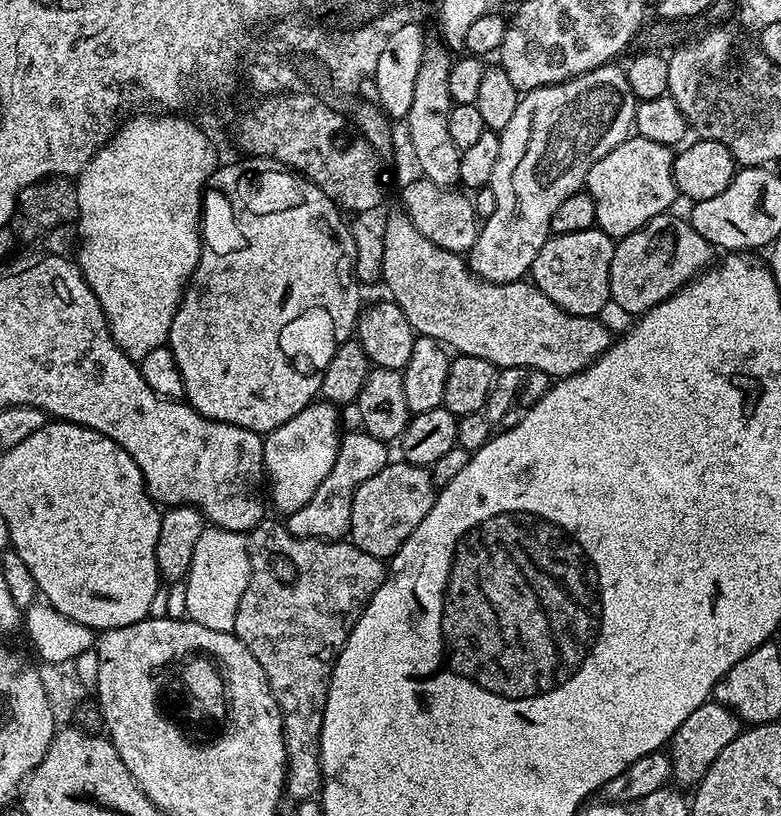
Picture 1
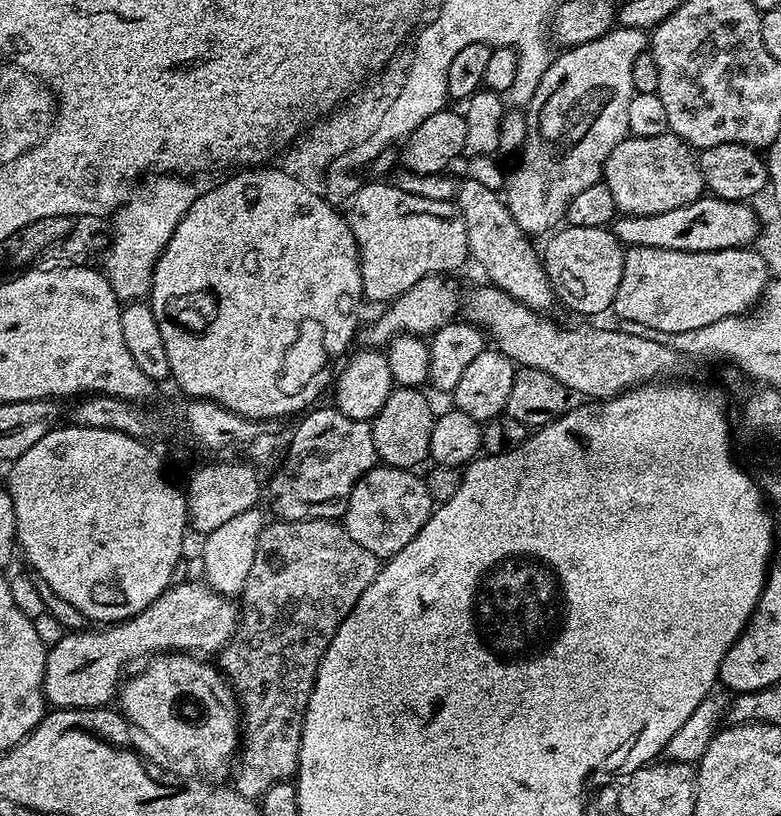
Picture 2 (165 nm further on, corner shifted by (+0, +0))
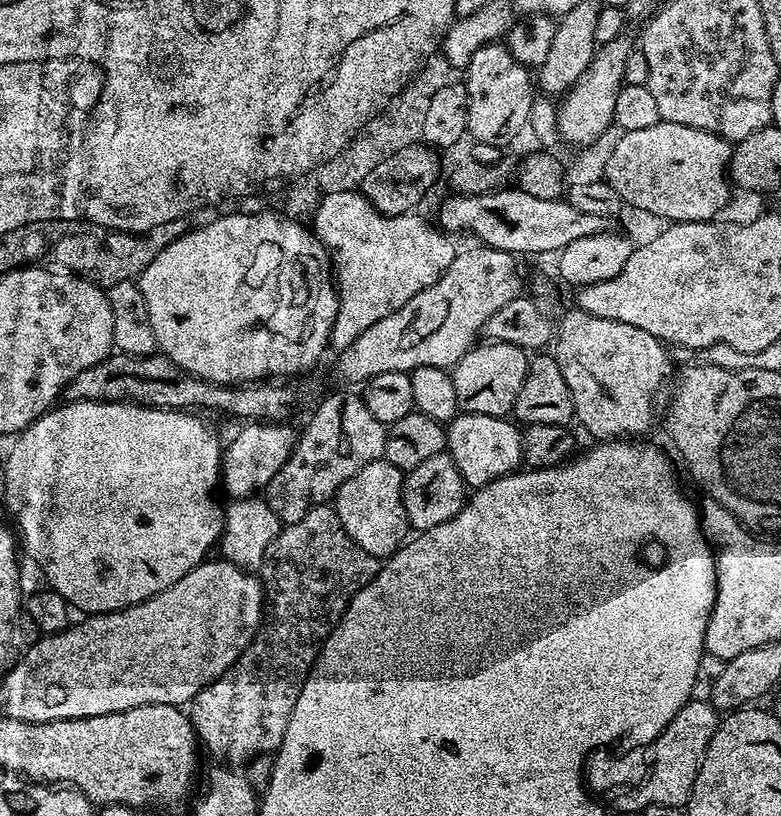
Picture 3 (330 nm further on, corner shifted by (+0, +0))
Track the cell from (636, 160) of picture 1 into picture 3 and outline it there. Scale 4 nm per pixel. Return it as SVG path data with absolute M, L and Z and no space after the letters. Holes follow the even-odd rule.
M661 120L659 124L646 130L626 132L606 163L603 179L623 198L629 209L649 212L652 216L661 216L664 222L698 222L715 220L726 206L730 195L730 177L728 164L732 160L733 145L718 134L706 130L694 130L694 126L678 126L674 122Z

